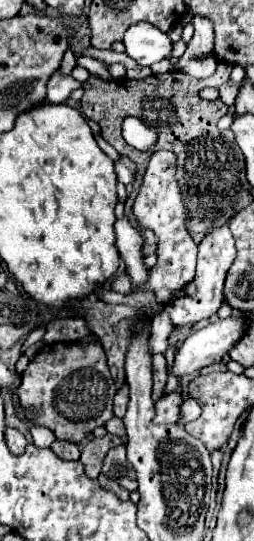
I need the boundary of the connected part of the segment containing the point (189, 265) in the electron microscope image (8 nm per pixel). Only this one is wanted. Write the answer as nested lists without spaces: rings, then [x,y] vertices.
[[[154,151],[152,153],[132,211],[134,211],[136,221],[142,227],[154,231],[154,235],[158,239],[158,245],[156,245],[158,263],[150,269],[148,281],[142,283],[142,287],[134,287],[130,275],[122,273],[122,275],[114,277],[114,281],[110,283],[110,289],[116,293],[122,293],[122,295],[130,295],[134,291],[152,291],[156,295],[158,303],[166,305],[176,299],[176,291],[180,291],[186,283],[194,281],[196,249],[198,249],[198,245],[194,243],[194,239],[186,227],[186,223],[190,221],[190,211],[184,201],[184,191],[176,183],[176,155],[172,151]]]

